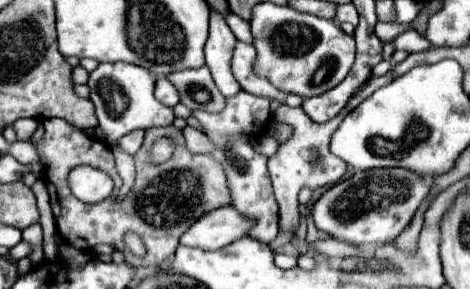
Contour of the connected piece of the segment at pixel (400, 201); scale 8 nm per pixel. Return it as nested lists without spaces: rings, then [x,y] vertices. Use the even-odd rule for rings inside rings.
[[[374,168],[356,172],[352,178],[334,184],[312,206],[316,228],[330,232],[332,238],[354,246],[380,246],[394,238],[410,224],[416,208],[428,196],[430,186],[424,178],[398,168]]]

